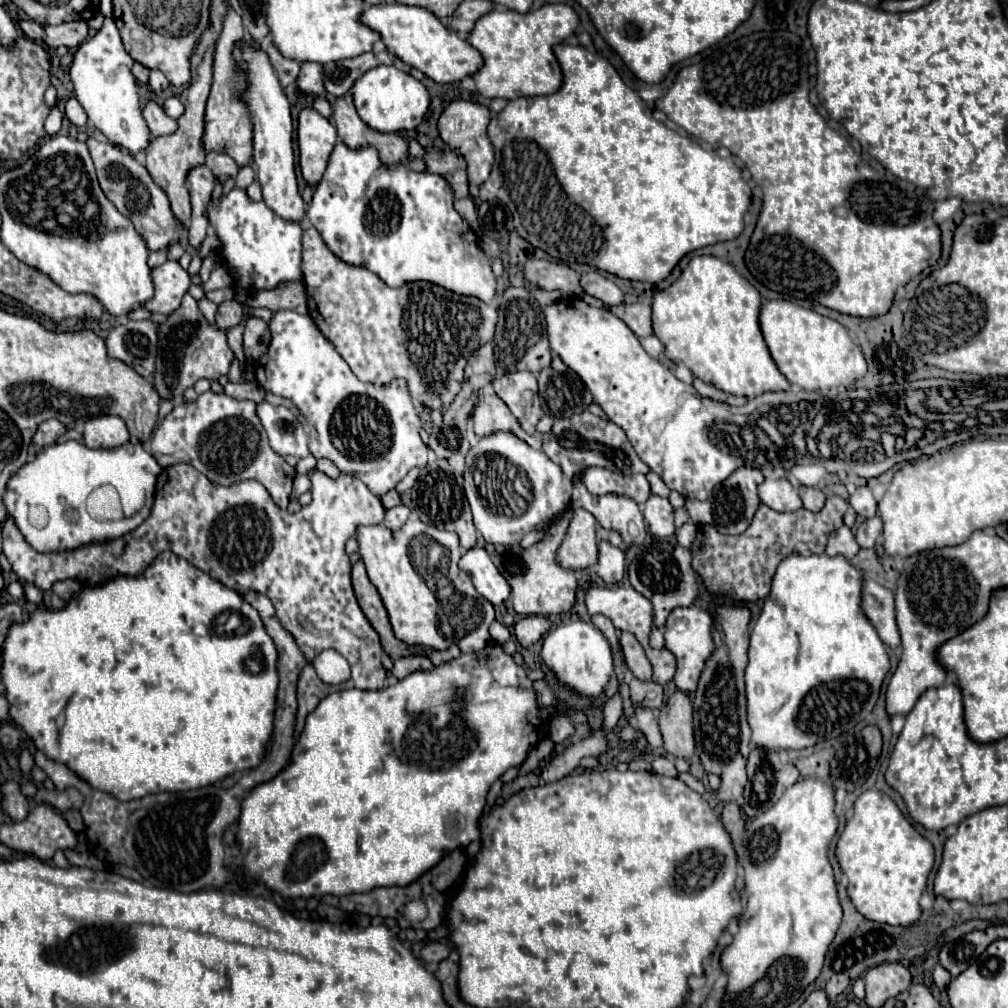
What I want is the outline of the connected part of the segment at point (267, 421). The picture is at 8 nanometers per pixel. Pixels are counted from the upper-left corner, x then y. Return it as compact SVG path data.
M260 402L256 406L258 418L262 420L264 430L268 432L270 446L280 456L296 456L304 458L310 454L308 438L302 428L302 422L294 416L294 412L286 406L274 406L268 402Z

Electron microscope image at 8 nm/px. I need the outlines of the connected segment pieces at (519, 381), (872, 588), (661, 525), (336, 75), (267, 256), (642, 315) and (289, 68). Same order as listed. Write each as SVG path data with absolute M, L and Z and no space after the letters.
M506 372L492 382L496 394L506 402L522 430L536 434L536 424L542 416L540 396L534 372Z
M864 576L862 612L872 622L884 644L888 644L890 648L900 646L900 634L894 618L894 592L890 592L876 580Z
M652 496L644 504L644 520L650 526L650 532L656 538L668 538L676 532L674 528L674 508L670 506L668 498Z
M386 50L384 52L364 52L354 58L344 58L338 62L328 62L324 64L324 88L328 94L340 98L344 96L356 78L364 74L366 70L380 66L380 64L392 64L394 56L390 56Z
M232 188L226 196L220 196L218 202L210 202L208 220L222 240L220 254L240 270L240 284L248 292L272 288L290 278L302 278L302 222L280 218L264 202L250 202L246 190L238 188Z
M618 304L610 308L620 320L624 320L636 336L650 336L652 334L652 320L650 320L650 306L646 304Z
M268 46L266 52L268 52L268 56L270 56L272 68L274 68L274 72L276 72L280 84L282 84L284 88L286 88L288 84L292 84L292 82L296 80L296 76L298 76L300 64L298 64L298 62L292 62L292 60L288 60L288 58L284 58L284 56L276 50L276 46Z

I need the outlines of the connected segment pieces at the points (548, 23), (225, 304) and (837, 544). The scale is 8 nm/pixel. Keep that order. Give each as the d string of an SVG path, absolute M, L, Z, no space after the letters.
M546 4L526 14L508 8L494 8L478 18L466 38L468 44L482 54L482 66L476 74L472 74L478 94L484 98L514 100L520 96L556 92L562 84L562 72L552 54L552 46L574 34L576 26L578 16L568 4Z
M226 298L218 304L218 314L216 314L216 326L220 328L230 328L236 326L242 318L244 306L236 298Z
M840 526L830 538L828 538L828 544L826 544L826 556L844 556L846 560L852 560L858 552L858 544L854 540L854 534L848 526Z

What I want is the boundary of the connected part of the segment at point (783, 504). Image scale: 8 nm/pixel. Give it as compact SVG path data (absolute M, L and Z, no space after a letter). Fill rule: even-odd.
M764 480L758 490L762 502L776 512L796 512L802 508L798 490L788 480Z

